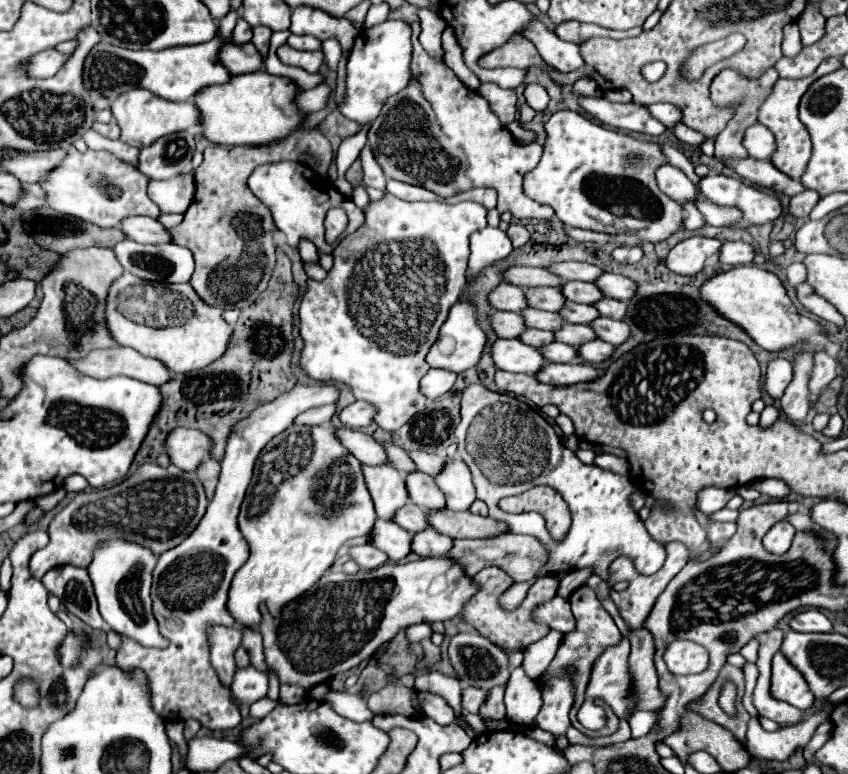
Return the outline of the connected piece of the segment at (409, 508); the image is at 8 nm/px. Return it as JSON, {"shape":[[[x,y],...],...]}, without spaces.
{"shape":[[[407,502],[403,508],[399,508],[393,516],[393,522],[399,524],[403,530],[407,530],[409,534],[413,532],[421,532],[421,528],[427,528],[427,520],[425,520],[427,512],[421,506],[415,506],[413,502]]]}

